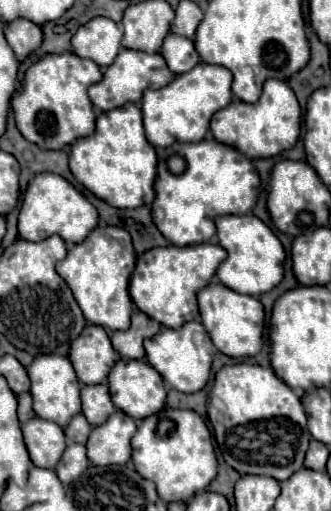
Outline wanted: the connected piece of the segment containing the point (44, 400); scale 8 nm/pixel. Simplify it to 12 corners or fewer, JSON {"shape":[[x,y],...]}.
{"shape":[[68,357],[28,367],[34,411],[66,427],[80,413],[80,381]]}

